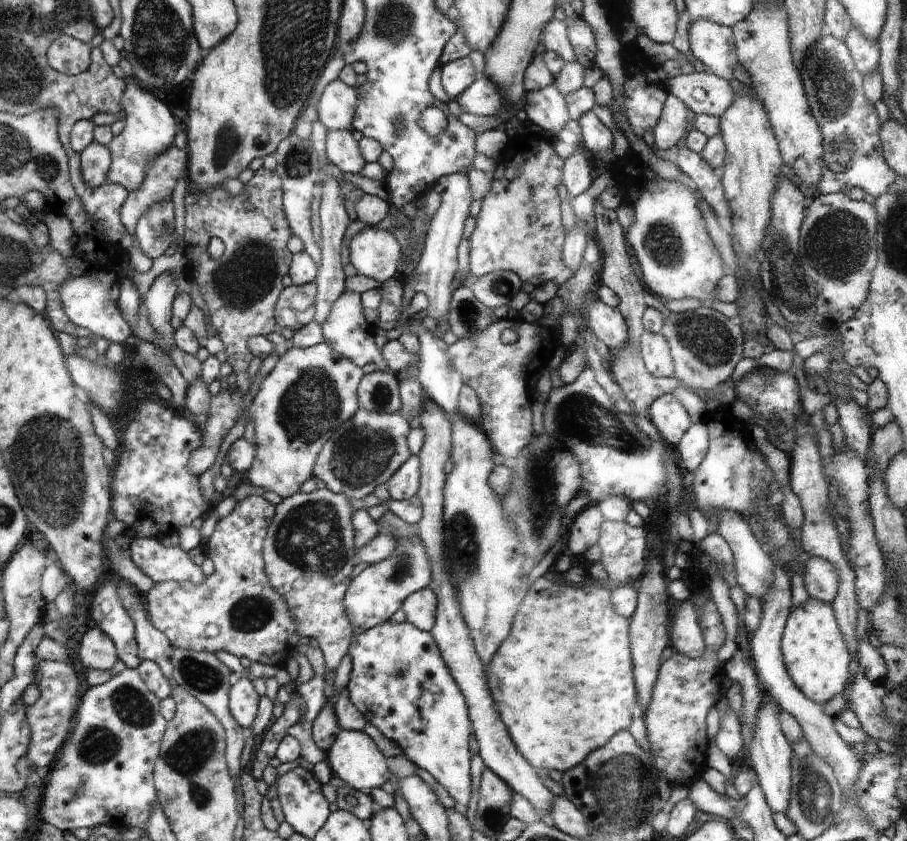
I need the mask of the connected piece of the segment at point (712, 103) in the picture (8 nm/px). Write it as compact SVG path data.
M692 72L668 79L665 90L696 115L722 117L734 103L736 86L710 72Z

